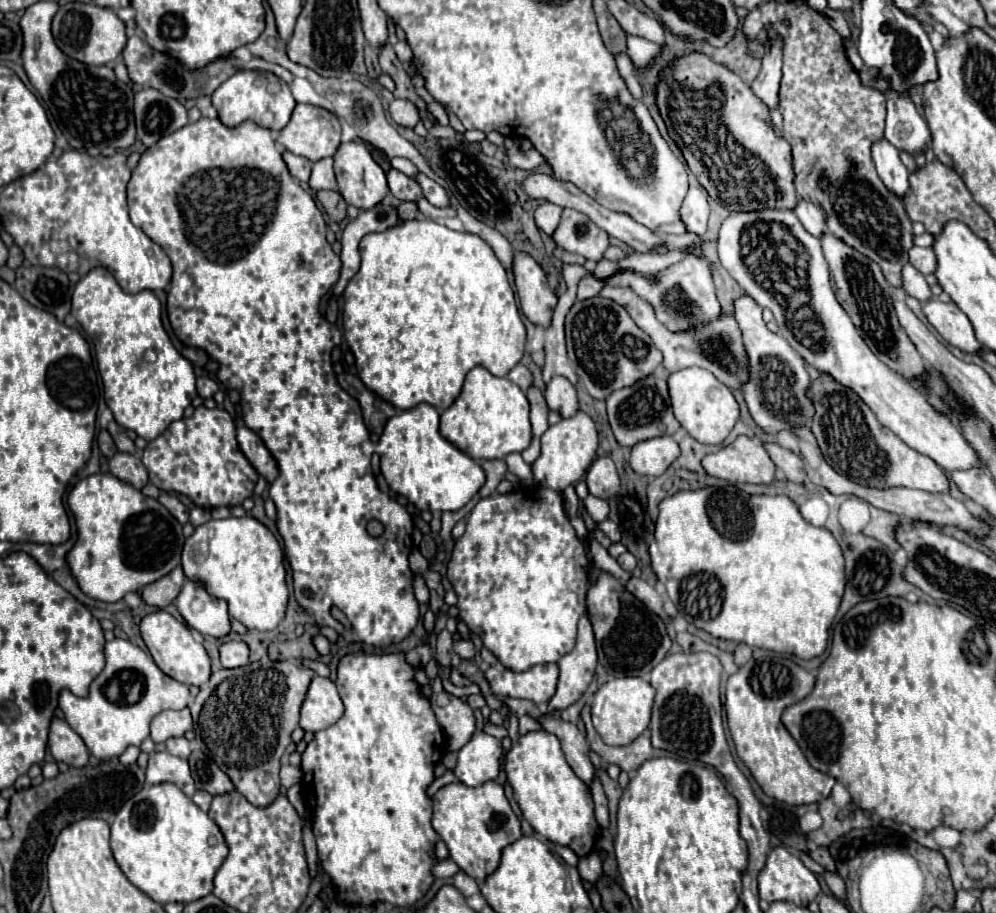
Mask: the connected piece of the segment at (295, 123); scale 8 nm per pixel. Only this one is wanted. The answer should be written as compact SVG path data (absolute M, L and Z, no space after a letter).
M298 104L290 122L278 134L278 144L310 162L334 156L340 146L340 124L336 116L312 104Z

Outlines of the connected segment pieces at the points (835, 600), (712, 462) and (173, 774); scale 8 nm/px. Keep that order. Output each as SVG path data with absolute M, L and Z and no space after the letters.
M728 486L728 488L704 488L704 490L680 492L674 494L672 498L664 498L664 502L660 502L660 516L655 522L654 539L650 543L649 554L652 569L658 580L666 586L666 594L678 608L678 614L682 614L696 628L706 630L714 638L744 642L748 646L774 650L780 654L794 654L802 660L810 660L824 654L828 646L828 630L834 622L845 590L845 560L836 538L826 528L816 528L808 524L800 516L798 506L788 496L750 496L734 486Z
M738 436L730 446L712 452L704 456L702 460L704 470L714 476L728 482L744 482L744 484L770 484L774 480L774 462L768 458L768 452L764 446L754 444L748 436Z
M154 752L154 754L150 754L148 770L146 770L146 782L148 784L172 782L186 796L192 796L196 792L194 780L190 776L188 762L186 760L180 760L176 756L170 756L168 752Z

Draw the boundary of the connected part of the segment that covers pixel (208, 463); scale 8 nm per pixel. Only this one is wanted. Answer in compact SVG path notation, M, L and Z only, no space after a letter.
M198 406L190 418L172 422L160 438L148 442L142 464L154 486L166 492L184 494L200 508L242 504L254 494L258 480L258 472L238 448L234 420L224 408L208 410L206 406Z

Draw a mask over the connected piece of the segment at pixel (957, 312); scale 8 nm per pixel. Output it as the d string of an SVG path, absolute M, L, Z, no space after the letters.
M930 298L924 302L922 312L948 344L960 348L962 352L980 350L980 342L974 336L974 328L968 316L954 302L944 304L938 298Z

